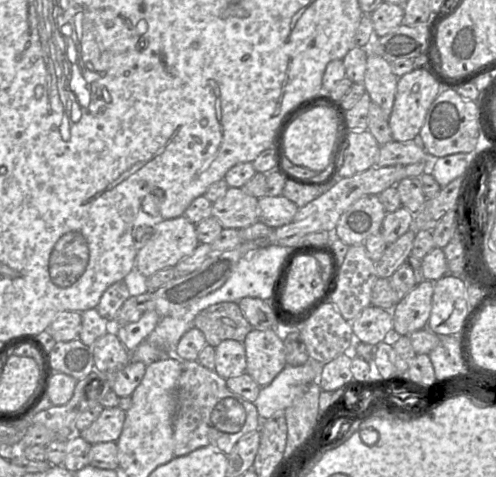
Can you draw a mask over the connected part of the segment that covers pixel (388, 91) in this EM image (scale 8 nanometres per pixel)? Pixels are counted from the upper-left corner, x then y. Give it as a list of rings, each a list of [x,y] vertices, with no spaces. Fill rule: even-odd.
[[[370,53],[362,84],[371,102],[380,106],[386,116],[389,116],[393,107],[397,81],[391,64],[381,56]]]

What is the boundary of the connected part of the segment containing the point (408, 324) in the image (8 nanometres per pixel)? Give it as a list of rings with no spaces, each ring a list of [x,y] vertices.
[[[424,280],[407,293],[391,310],[393,329],[402,336],[427,327],[434,290],[433,281]]]

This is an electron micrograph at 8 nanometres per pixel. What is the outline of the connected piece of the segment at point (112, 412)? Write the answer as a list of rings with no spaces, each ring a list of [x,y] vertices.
[[[119,407],[104,408],[99,417],[79,434],[89,444],[117,442],[125,421],[126,412]]]

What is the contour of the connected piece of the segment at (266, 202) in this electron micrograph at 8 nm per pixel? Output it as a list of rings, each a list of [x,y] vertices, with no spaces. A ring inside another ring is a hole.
[[[283,195],[263,196],[258,199],[259,220],[271,228],[290,223],[299,207]]]

